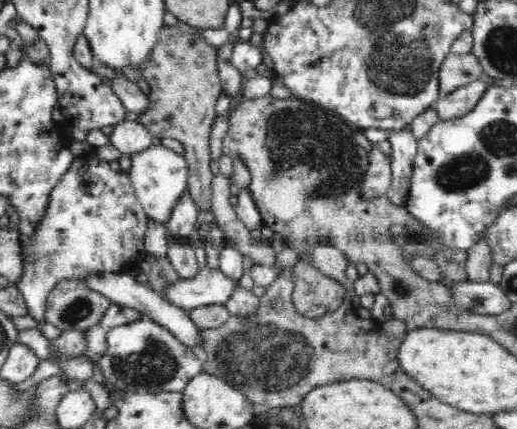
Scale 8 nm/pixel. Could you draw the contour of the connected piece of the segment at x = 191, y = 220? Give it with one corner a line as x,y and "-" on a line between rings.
183,191
182,197
179,197
171,211
165,228
168,233
173,233
175,237
181,237
189,243
189,238
194,235
197,225
202,219
203,216
197,209
197,203
191,199
187,191

